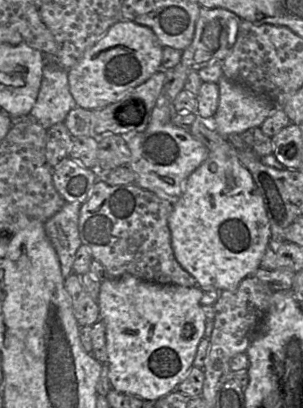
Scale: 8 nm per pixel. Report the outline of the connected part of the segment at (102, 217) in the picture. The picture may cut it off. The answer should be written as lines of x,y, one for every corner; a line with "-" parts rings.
97,180
90,196
80,207
79,236
82,244
90,249
92,258
104,266
110,278
120,278
129,274
162,285
195,287
196,279
180,266
172,250
168,224
172,211
173,204
168,200
136,184
110,186
102,180

